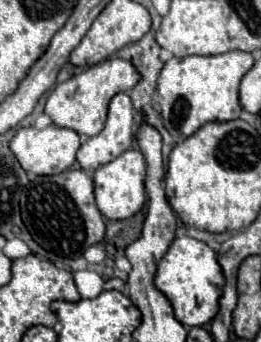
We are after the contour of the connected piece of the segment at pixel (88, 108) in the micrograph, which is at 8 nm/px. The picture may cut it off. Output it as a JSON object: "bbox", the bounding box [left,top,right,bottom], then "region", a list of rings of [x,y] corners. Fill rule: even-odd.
{"bbox":[46,58,138,138],"region":[[[108,58],[96,66],[86,68],[86,72],[70,78],[68,82],[58,84],[48,96],[46,114],[52,118],[56,126],[70,128],[80,136],[90,138],[102,132],[106,124],[106,108],[110,100],[118,92],[130,92],[136,84],[138,84],[138,72],[134,72],[134,64],[130,64],[130,60]]]}

